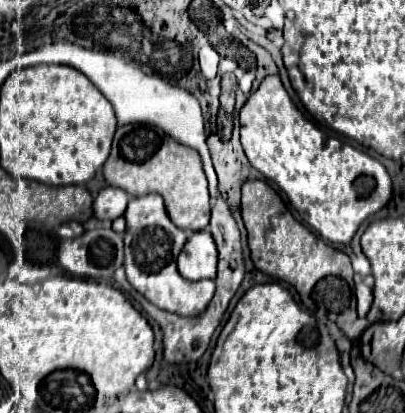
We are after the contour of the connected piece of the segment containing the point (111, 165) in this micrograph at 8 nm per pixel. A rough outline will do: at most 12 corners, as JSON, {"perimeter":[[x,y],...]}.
{"perimeter":[[147,123],[121,125],[107,185],[159,193],[171,221],[203,231],[201,157]]}

